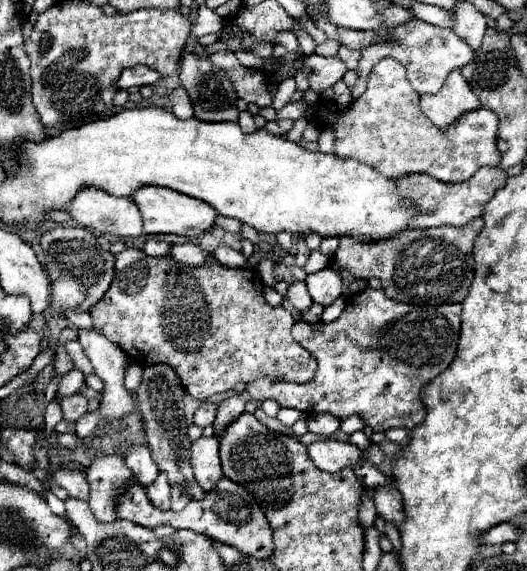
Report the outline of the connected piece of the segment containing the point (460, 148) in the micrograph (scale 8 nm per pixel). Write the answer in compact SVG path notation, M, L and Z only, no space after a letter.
M382 58L368 76L368 100L356 98L350 102L350 106L340 108L332 104L322 104L322 108L312 108L314 118L320 122L320 126L334 128L334 154L342 158L356 158L366 164L372 164L374 168L380 168L382 174L400 180L410 174L426 174L440 182L464 182L468 180L478 168L482 166L496 166L500 164L500 152L496 146L498 140L498 118L484 108L476 108L472 112L466 112L458 120L454 120L452 126L446 130L436 128L420 110L416 110L416 90L408 84L406 70L398 60Z

